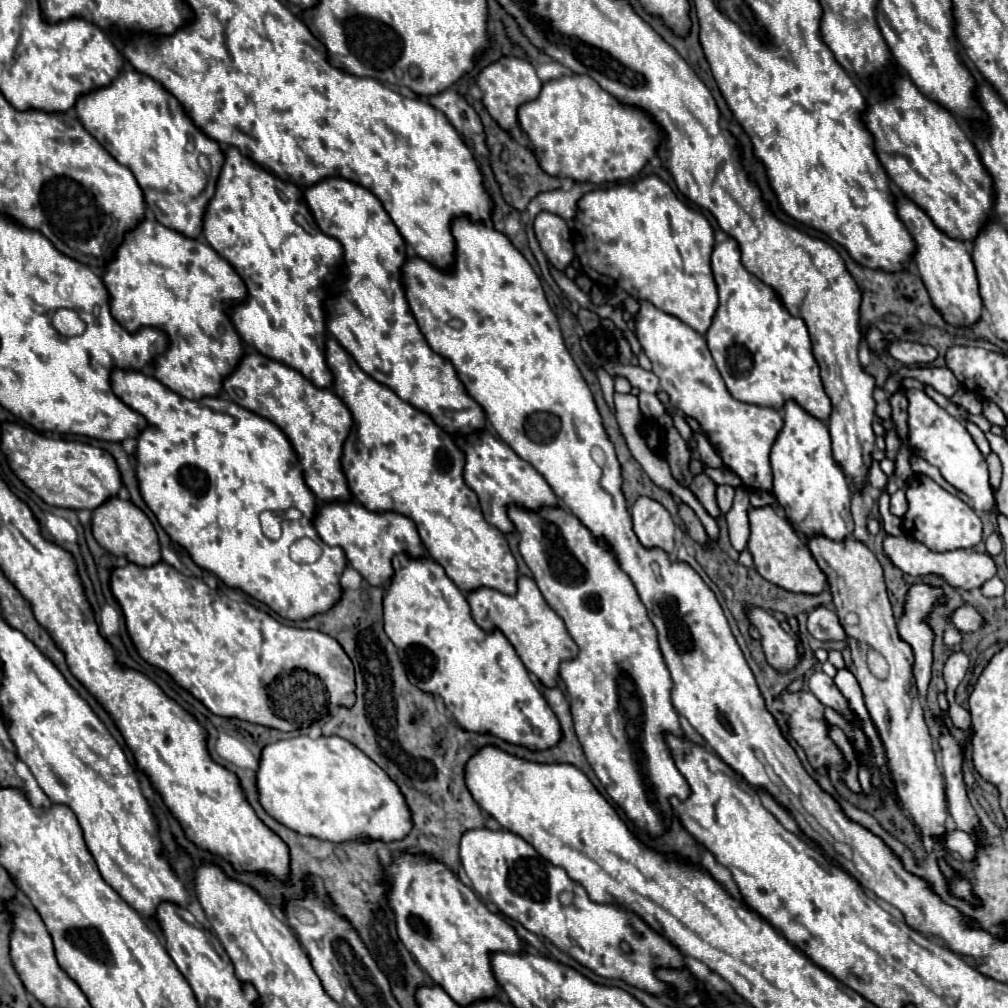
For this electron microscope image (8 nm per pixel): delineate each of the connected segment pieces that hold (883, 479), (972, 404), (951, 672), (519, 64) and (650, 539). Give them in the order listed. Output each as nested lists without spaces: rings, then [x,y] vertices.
[[[872,461],[870,469],[867,474],[867,481],[868,484],[872,487],[878,488],[880,490],[883,490],[883,488],[885,488],[888,482],[888,477],[881,470],[878,461]]]
[[[926,387],[924,389],[940,407],[948,407],[948,405],[958,405],[958,407],[964,407],[966,411],[970,411],[970,413],[980,413],[982,411],[982,401],[980,401],[980,397],[976,395],[976,393],[972,393],[972,391],[966,391],[966,389],[960,389],[956,395],[952,395],[952,397],[944,397],[944,395],[940,395],[936,389],[932,389],[932,387]]]
[[[962,651],[952,653],[952,655],[948,657],[946,665],[944,665],[944,681],[946,681],[946,685],[948,685],[946,695],[948,695],[948,701],[950,701],[950,703],[954,701],[956,685],[964,679],[964,675],[966,675],[966,671],[968,671],[968,665],[970,665],[970,661],[968,661],[966,653],[962,653]]]
[[[500,57],[498,61],[492,61],[490,65],[486,65],[478,73],[476,85],[484,93],[482,103],[484,103],[486,111],[490,113],[490,117],[494,117],[498,121],[498,125],[502,125],[502,129],[514,129],[516,127],[516,109],[520,107],[520,103],[532,101],[534,97],[538,97],[538,93],[542,89],[542,81],[538,79],[536,69],[526,59],[518,59],[518,57]]]
[[[640,497],[632,507],[632,525],[638,541],[646,549],[658,547],[666,553],[672,553],[676,527],[672,515],[660,503]]]

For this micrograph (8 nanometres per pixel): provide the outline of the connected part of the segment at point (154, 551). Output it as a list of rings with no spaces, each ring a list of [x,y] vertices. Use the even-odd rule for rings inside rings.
[[[110,497],[100,507],[96,507],[92,511],[92,533],[94,533],[94,539],[106,551],[110,551],[118,557],[126,557],[128,561],[132,561],[136,565],[150,567],[162,559],[158,535],[154,531],[152,521],[132,501],[126,501],[120,497]]]

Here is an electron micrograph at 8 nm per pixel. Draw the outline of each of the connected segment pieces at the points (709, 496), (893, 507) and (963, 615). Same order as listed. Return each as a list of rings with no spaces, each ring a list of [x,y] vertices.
[[[704,473],[696,475],[694,481],[688,485],[688,489],[696,495],[696,499],[702,503],[702,507],[704,507],[714,519],[720,519],[720,517],[722,517],[722,511],[718,509],[718,505],[716,505],[716,495],[714,495],[716,485],[712,483],[710,477],[706,477]]]
[[[898,489],[892,497],[890,497],[890,513],[896,517],[902,517],[906,513],[908,505],[906,505],[906,497],[904,497],[904,489]]]
[[[962,605],[950,615],[950,623],[960,631],[960,633],[974,633],[980,627],[986,625],[986,619],[972,607],[972,605]]]

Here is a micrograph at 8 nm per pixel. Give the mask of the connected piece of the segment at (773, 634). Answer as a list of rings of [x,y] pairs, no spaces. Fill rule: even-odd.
[[[750,609],[750,621],[762,635],[762,651],[766,663],[778,673],[788,673],[798,665],[794,635],[786,633],[780,623],[764,609]]]

